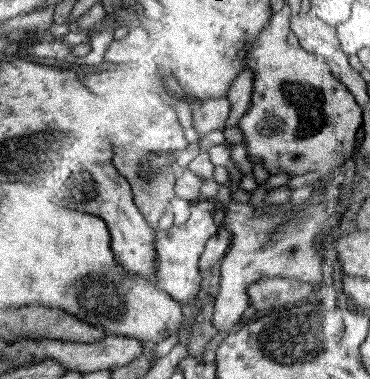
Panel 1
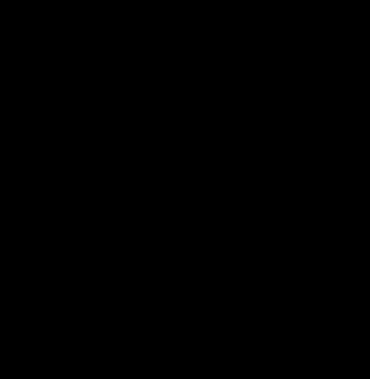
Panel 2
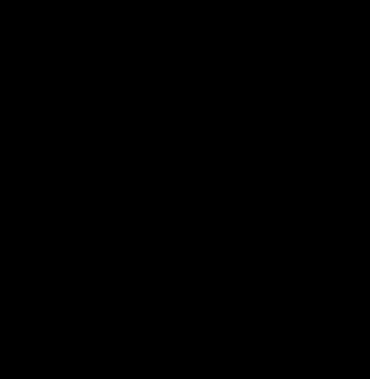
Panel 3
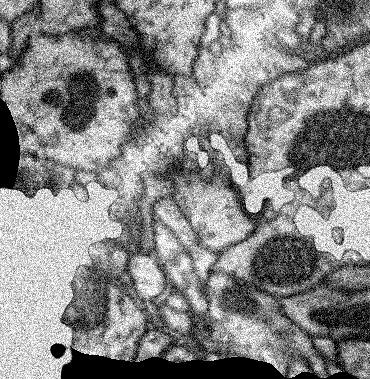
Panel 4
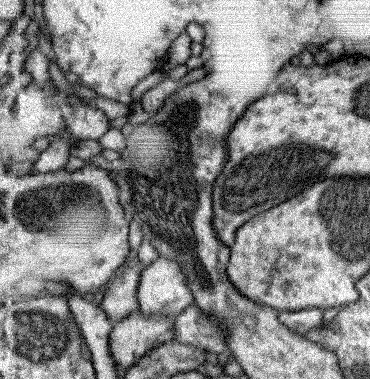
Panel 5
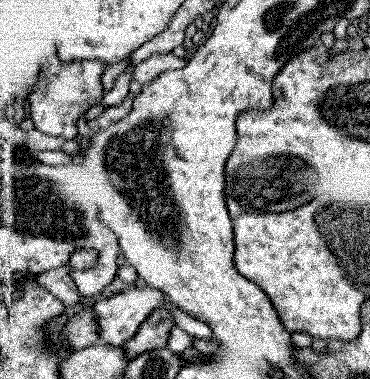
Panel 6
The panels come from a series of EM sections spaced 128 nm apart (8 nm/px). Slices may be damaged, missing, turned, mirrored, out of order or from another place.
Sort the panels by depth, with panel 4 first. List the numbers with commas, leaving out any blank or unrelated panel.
4, 1, 5, 6

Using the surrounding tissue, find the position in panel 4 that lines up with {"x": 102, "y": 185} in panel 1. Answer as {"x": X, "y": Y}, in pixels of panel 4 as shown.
{"x": 266, "y": 158}

